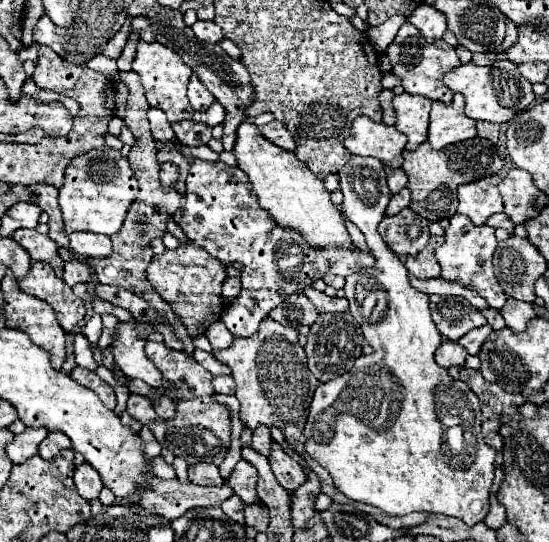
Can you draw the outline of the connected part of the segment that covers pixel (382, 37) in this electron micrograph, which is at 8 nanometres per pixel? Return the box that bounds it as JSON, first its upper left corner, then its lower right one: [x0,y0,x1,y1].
[368,16,406,54]

